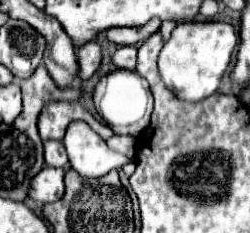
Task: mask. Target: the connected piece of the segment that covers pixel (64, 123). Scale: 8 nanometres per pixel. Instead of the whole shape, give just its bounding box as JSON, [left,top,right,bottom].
[38,101,112,141]

